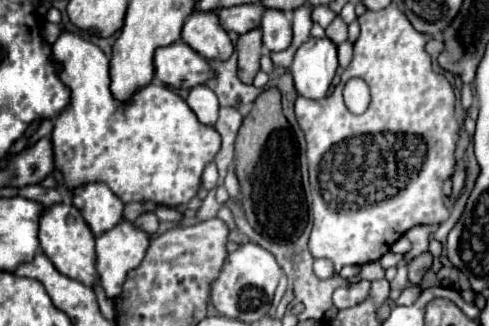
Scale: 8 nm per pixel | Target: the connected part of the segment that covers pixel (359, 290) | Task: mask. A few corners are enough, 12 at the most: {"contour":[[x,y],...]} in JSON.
{"contour":[[369,281],[333,293],[337,309],[353,307],[365,300]]}

